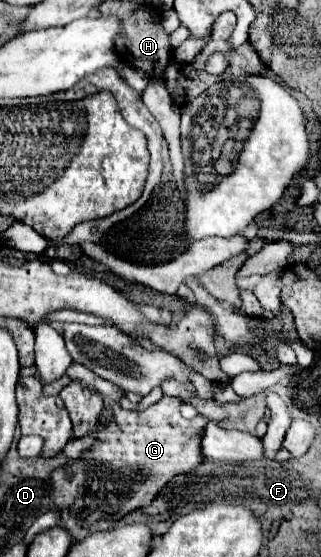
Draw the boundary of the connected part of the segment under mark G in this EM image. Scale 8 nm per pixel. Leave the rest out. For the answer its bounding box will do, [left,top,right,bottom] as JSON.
[44,362,208,541]

